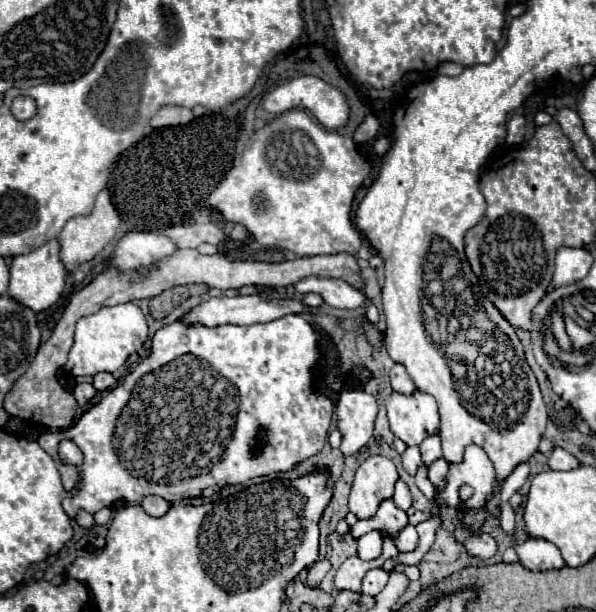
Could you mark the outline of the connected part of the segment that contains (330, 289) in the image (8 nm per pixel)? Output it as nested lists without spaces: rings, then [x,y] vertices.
[[[308,277],[306,281],[298,281],[294,285],[294,289],[300,293],[300,295],[306,295],[306,293],[318,293],[324,297],[324,303],[330,305],[330,307],[336,307],[336,309],[358,309],[366,303],[366,295],[348,285],[346,281],[342,279],[326,279],[326,277]]]

